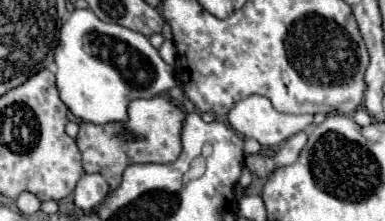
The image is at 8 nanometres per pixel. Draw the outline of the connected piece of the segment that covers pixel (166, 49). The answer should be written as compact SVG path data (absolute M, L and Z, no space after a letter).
M165 41L165 43L161 45L159 53L161 53L161 57L163 57L163 61L165 61L165 63L175 65L175 59L177 59L177 49L175 49L175 43L173 43L173 41Z

